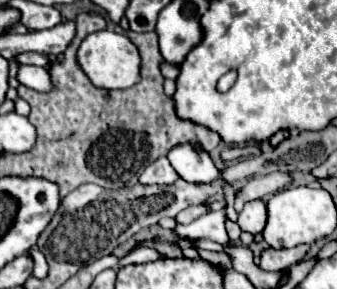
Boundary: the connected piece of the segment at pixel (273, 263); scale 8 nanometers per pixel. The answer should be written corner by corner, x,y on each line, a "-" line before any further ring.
302,244
302,246
294,246
294,248
282,248
282,250
274,250
268,248
262,252
262,262
260,268
262,270
270,270
270,272
280,272
280,270
288,270
290,266
298,264
300,260
306,258
310,246

